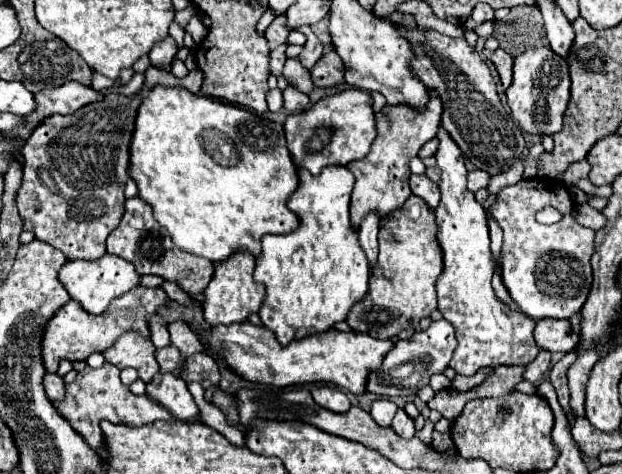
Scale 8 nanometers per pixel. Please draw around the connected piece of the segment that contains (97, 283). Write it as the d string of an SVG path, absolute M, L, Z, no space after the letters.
M103 254L103 258L97 258L93 262L69 260L67 264L63 264L59 272L59 280L67 286L71 298L77 300L89 314L101 314L107 310L111 300L139 286L141 276L135 274L135 266L131 266L131 262L123 262L123 258L113 254Z

